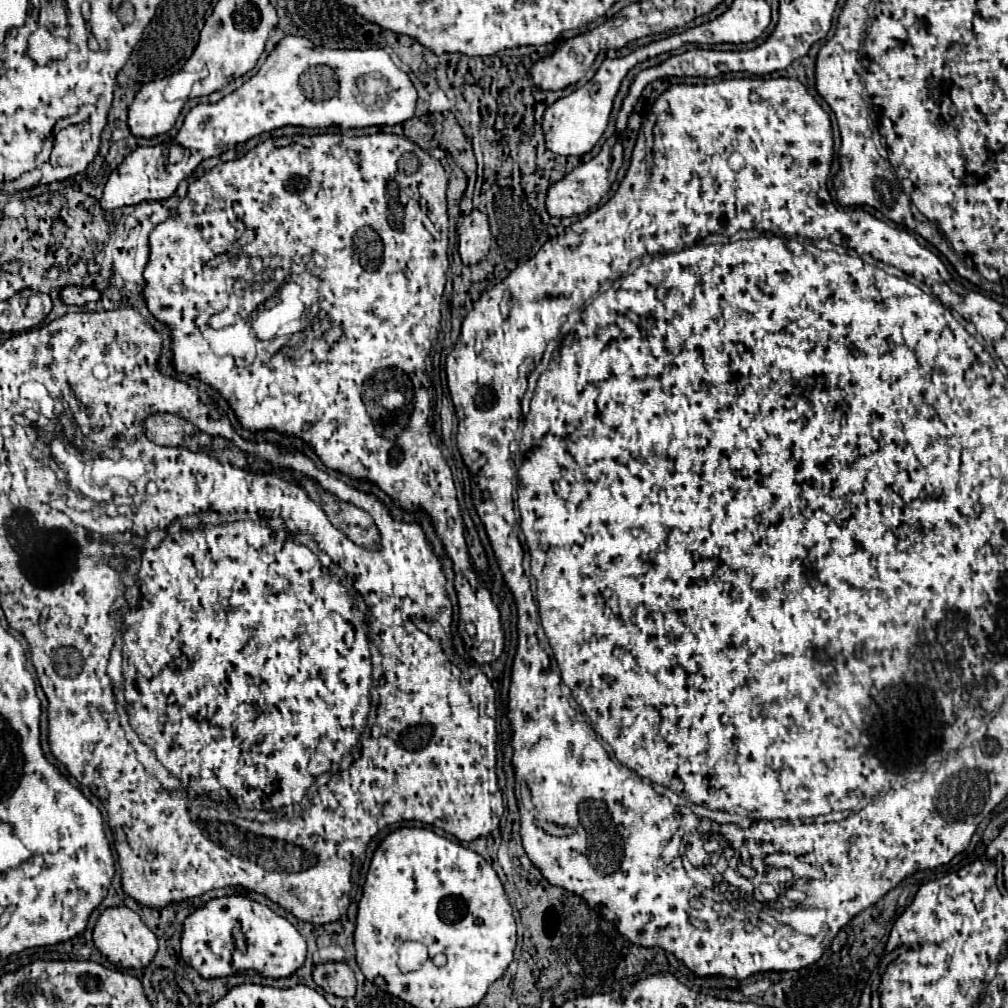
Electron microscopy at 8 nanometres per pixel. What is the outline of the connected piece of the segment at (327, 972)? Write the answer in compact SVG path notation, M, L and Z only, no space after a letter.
M347 963L317 965L313 969L313 981L341 999L349 999L355 993L355 973Z

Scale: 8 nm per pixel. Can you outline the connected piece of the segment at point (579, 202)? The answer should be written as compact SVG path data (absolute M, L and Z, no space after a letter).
M603 145L601 153L597 157L593 157L589 163L581 163L577 169L573 169L571 173L567 173L561 181L557 181L549 193L547 193L547 211L553 217L571 217L577 213L585 213L591 207L595 207L601 197L607 195L607 191L611 189L617 171L623 165L623 147L621 145Z

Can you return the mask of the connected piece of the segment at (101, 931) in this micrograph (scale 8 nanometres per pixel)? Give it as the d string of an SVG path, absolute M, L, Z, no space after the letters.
M111 907L101 913L97 925L93 929L95 947L117 967L125 969L141 969L150 964L158 951L158 940L141 921L141 917L129 907Z

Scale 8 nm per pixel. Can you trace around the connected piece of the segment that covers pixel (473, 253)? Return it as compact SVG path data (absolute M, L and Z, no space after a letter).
M473 209L465 217L463 229L459 233L459 255L465 265L473 265L485 259L489 247L491 247L491 229L487 215L481 213L479 209Z

